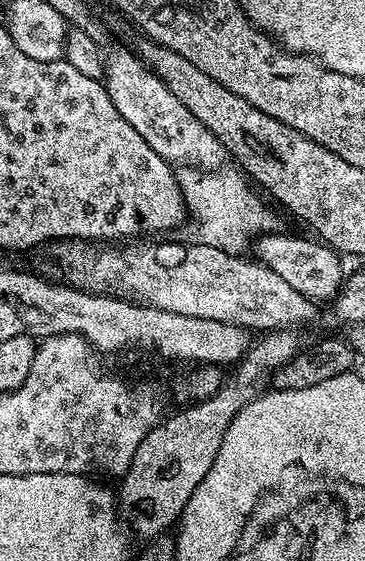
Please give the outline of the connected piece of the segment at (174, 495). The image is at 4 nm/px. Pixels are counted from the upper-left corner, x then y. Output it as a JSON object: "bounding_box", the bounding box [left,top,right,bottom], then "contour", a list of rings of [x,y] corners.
{"bounding_box":[119,329,300,539],"contour":[[[291,329],[274,330],[264,334],[261,341],[257,340],[250,346],[245,356],[236,364],[236,369],[231,377],[229,376],[222,382],[219,391],[211,397],[202,398],[194,402],[185,411],[181,411],[165,420],[158,422],[150,429],[136,448],[135,455],[129,464],[128,471],[120,478],[121,493],[119,491],[119,509],[123,514],[124,520],[129,520],[129,525],[133,528],[133,533],[137,537],[152,539],[159,534],[166,532],[180,518],[181,512],[187,507],[195,487],[207,475],[211,469],[211,464],[218,455],[219,447],[222,445],[223,435],[226,434],[227,427],[230,426],[231,419],[266,388],[267,378],[272,376],[272,372],[285,362],[289,362],[297,352],[300,352],[296,333]]]}

